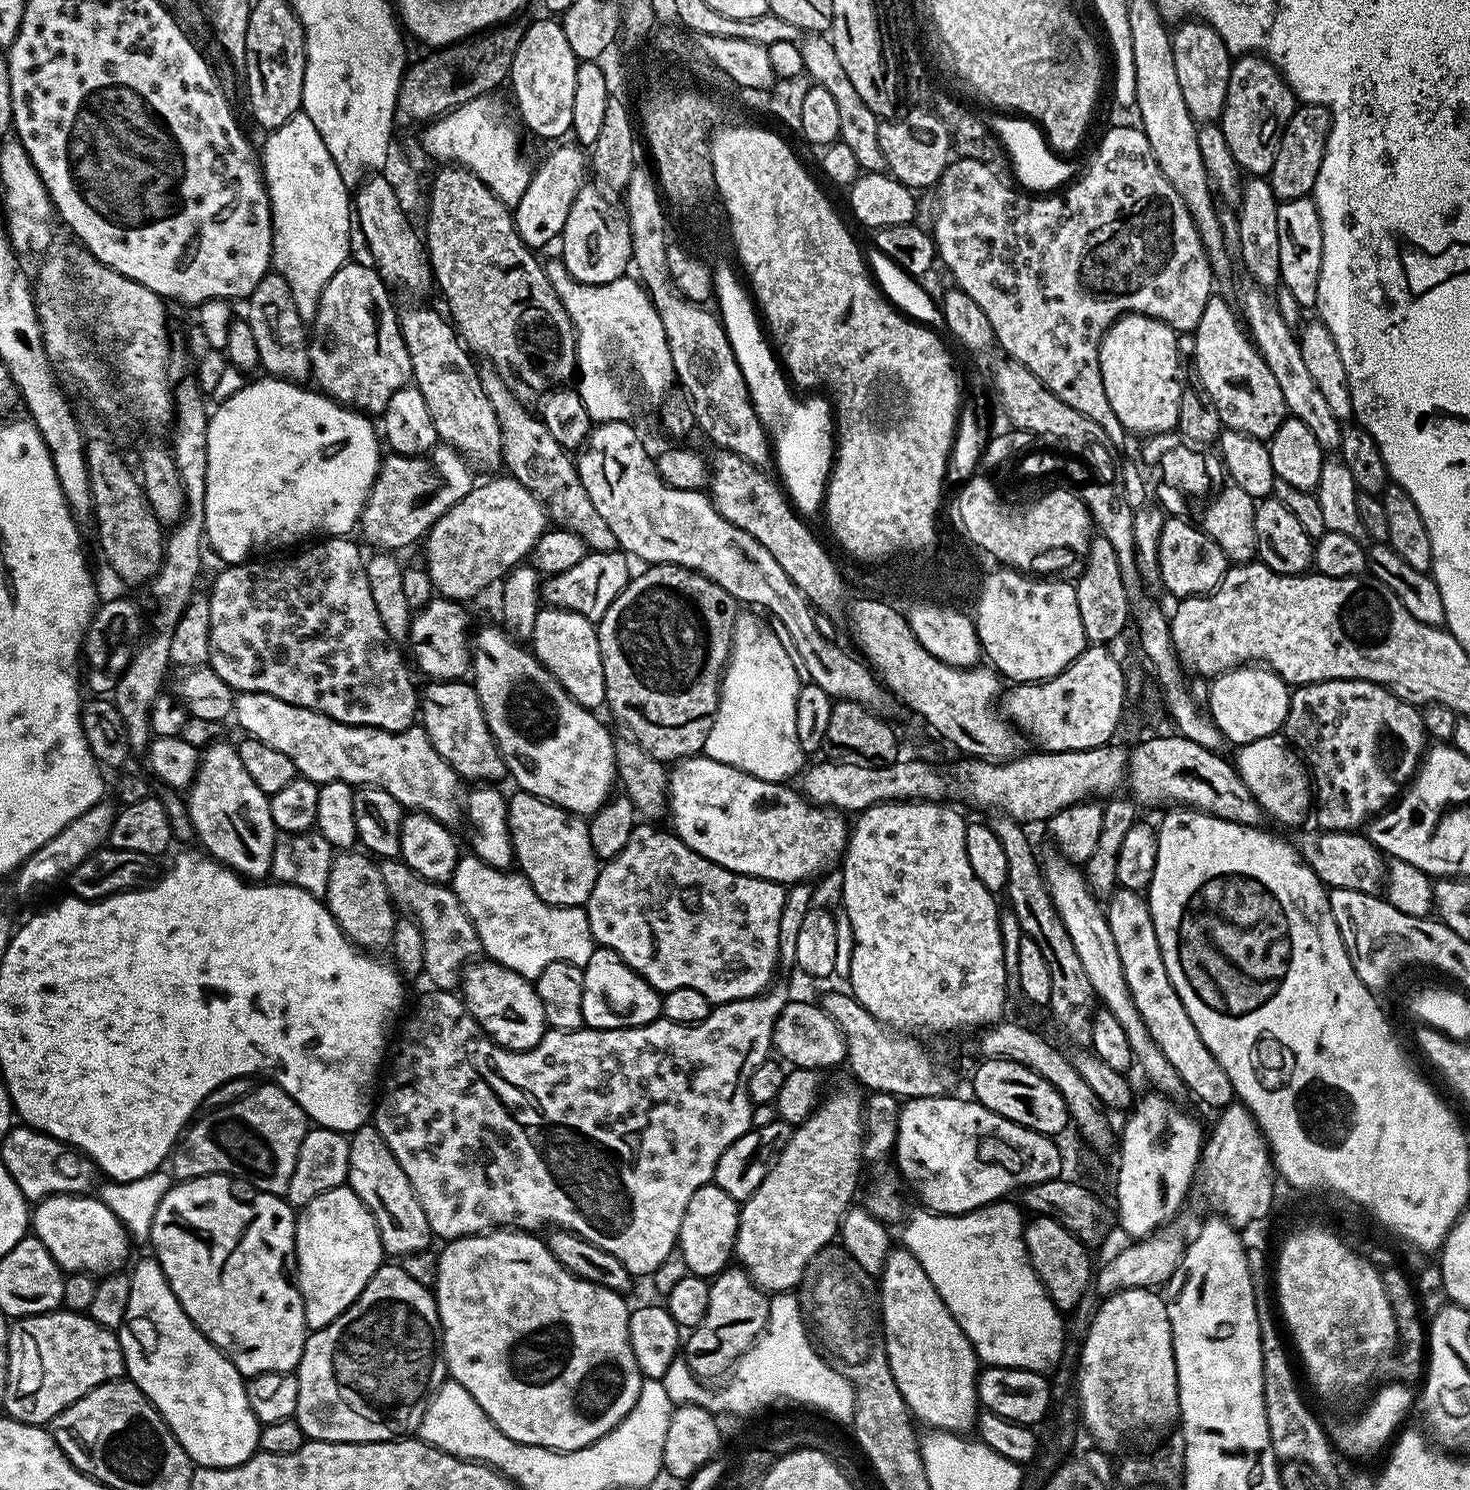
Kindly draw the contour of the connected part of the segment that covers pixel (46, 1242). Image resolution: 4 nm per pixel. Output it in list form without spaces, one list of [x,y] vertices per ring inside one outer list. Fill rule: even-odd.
[[[95,1195],[47,1196],[31,1209],[30,1228],[65,1273],[111,1274],[125,1267],[130,1245],[128,1231]]]

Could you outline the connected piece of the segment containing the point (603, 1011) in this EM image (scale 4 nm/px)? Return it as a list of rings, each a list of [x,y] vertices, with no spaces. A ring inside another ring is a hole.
[[[593,947],[590,962],[583,965],[582,1018],[589,1028],[614,1030],[650,1024],[662,1012],[662,996],[609,948]]]

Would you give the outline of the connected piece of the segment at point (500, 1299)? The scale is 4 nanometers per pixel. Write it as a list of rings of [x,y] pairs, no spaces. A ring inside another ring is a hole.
[[[502,1227],[480,1232],[477,1236],[459,1236],[457,1240],[447,1241],[443,1245],[444,1249],[439,1249],[434,1295],[440,1319],[440,1342],[447,1375],[470,1390],[470,1398],[474,1398],[474,1402],[482,1406],[490,1422],[494,1422],[494,1426],[498,1426],[502,1434],[506,1434],[514,1442],[552,1448],[556,1452],[569,1452],[590,1446],[598,1438],[605,1436],[615,1424],[622,1422],[626,1414],[630,1414],[630,1410],[638,1402],[642,1377],[638,1362],[634,1362],[634,1350],[630,1346],[630,1304],[624,1301],[625,1297],[606,1286],[578,1278],[570,1270],[566,1270],[566,1266],[562,1266],[562,1262],[558,1262],[558,1258],[550,1254],[547,1243],[536,1236],[539,1235],[528,1230]]]

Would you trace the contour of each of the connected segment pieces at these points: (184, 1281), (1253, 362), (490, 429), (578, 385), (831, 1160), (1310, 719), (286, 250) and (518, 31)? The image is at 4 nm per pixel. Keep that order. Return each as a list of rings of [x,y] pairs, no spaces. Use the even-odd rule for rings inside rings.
[[[227,1174],[214,1176],[199,1176],[193,1180],[181,1180],[173,1183],[171,1190],[158,1202],[158,1211],[154,1214],[154,1226],[150,1237],[150,1245],[154,1251],[154,1259],[162,1266],[162,1270],[168,1279],[170,1290],[178,1298],[182,1310],[194,1322],[194,1326],[205,1336],[214,1347],[219,1348],[227,1356],[231,1364],[240,1372],[241,1376],[247,1378],[266,1374],[267,1372],[291,1372],[295,1373],[304,1344],[308,1340],[309,1327],[304,1313],[304,1299],[300,1288],[296,1284],[294,1275],[296,1270],[296,1218],[297,1213],[284,1196],[275,1196],[269,1192],[256,1192],[253,1200],[243,1200],[240,1196],[232,1193],[233,1177]]]
[[[1220,294],[1212,295],[1206,302],[1206,310],[1202,310],[1202,318],[1198,318],[1194,333],[1196,372],[1204,387],[1203,395],[1212,401],[1212,407],[1225,429],[1250,434],[1267,442],[1289,415],[1288,407],[1278,381],[1274,379],[1274,374],[1270,374],[1270,366],[1266,366],[1260,357],[1237,309],[1233,308]]]
[[[420,304],[399,309],[400,333],[410,354],[412,380],[422,398],[426,398],[426,410],[430,410],[437,437],[449,448],[455,448],[473,465],[500,468],[500,432],[494,406],[482,390],[477,365],[469,349],[446,319],[445,313],[440,312],[423,308]]]
[[[558,256],[545,261],[544,273],[576,332],[574,389],[586,406],[591,421],[599,424],[632,418],[632,406],[615,370],[618,358],[631,366],[643,392],[654,400],[660,400],[675,379],[673,358],[661,316],[639,279],[625,274],[608,283],[580,284]]]
[[[855,1079],[840,1080],[828,1093],[823,1093],[822,1099],[817,1103],[812,1113],[805,1118],[801,1124],[795,1125],[791,1129],[786,1146],[775,1157],[774,1163],[769,1167],[766,1178],[762,1178],[762,1182],[758,1186],[758,1190],[754,1190],[754,1194],[743,1201],[740,1209],[740,1221],[738,1222],[738,1234],[736,1235],[736,1247],[734,1249],[735,1259],[738,1261],[739,1267],[745,1269],[748,1277],[754,1281],[759,1288],[764,1289],[769,1294],[777,1292],[792,1292],[800,1283],[800,1279],[804,1276],[806,1266],[810,1262],[810,1258],[814,1258],[814,1254],[818,1254],[818,1250],[828,1247],[837,1239],[840,1230],[840,1219],[844,1217],[850,1205],[853,1203],[852,1195],[856,1192],[856,1183],[860,1180],[860,1164],[862,1165],[862,1157],[864,1155],[864,1142],[866,1139],[866,1100],[860,1093],[862,1088]]]
[[[1323,680],[1317,684],[1306,684],[1297,687],[1288,698],[1288,713],[1284,719],[1283,735],[1288,737],[1288,743],[1296,749],[1302,757],[1309,773],[1310,783],[1314,789],[1314,816],[1316,812],[1317,829],[1325,832],[1351,832],[1367,825],[1368,821],[1378,812],[1384,811],[1399,797],[1406,785],[1413,779],[1418,767],[1418,761],[1425,751],[1426,733],[1424,723],[1420,717],[1420,708],[1414,704],[1407,704],[1402,698],[1398,698],[1381,684],[1366,682],[1365,680]]]
[[[302,110],[294,113],[282,126],[271,129],[267,136],[262,150],[260,149],[260,165],[272,208],[271,265],[286,278],[299,317],[308,324],[316,319],[317,306],[326,283],[351,257],[352,232],[354,236],[352,194],[342,180],[338,166],[335,166],[330,157],[322,136],[315,129],[314,122]]]
[[[505,22],[489,28],[447,48],[429,51],[429,56],[407,65],[396,99],[396,115],[399,123],[412,124],[415,120],[431,122],[446,115],[471,99],[486,96],[497,91],[500,83],[507,81],[512,74],[514,54],[524,37],[525,25]]]

